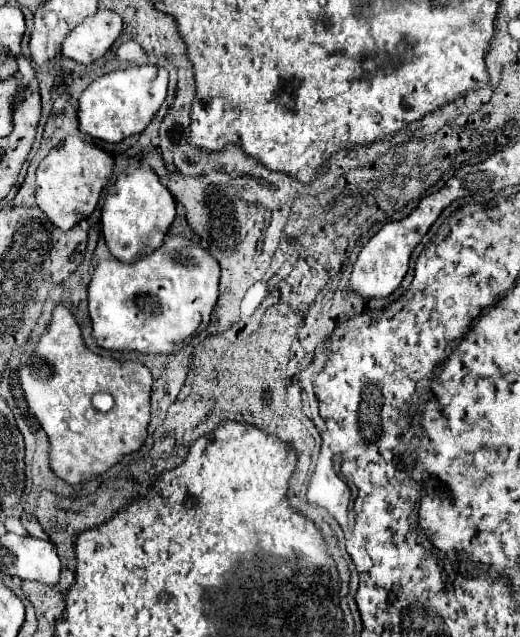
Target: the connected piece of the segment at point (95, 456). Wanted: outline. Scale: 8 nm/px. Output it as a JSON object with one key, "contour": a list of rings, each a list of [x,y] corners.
{"contour":[[[57,304],[53,310],[53,320],[41,336],[35,350],[25,352],[19,368],[21,386],[25,390],[27,404],[51,442],[51,468],[53,472],[69,482],[89,482],[99,474],[105,474],[111,466],[123,460],[123,456],[137,452],[147,438],[149,424],[149,394],[151,394],[151,372],[139,362],[119,362],[113,358],[93,354],[81,338],[81,330],[73,314]]]}

